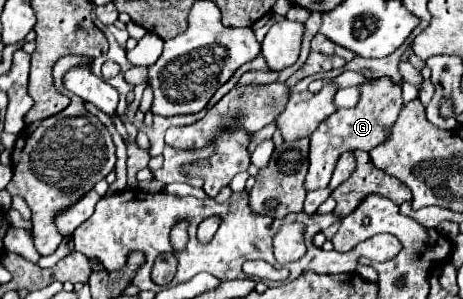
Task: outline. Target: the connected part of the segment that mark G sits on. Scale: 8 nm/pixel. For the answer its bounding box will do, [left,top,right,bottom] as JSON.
[305,77,403,189]

